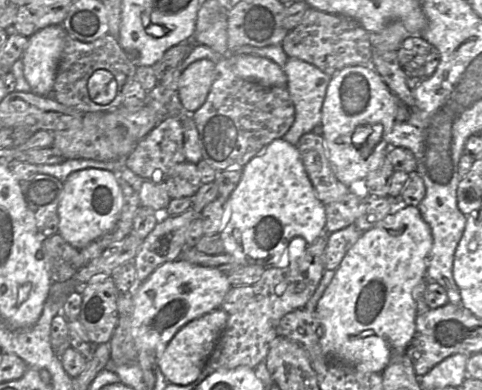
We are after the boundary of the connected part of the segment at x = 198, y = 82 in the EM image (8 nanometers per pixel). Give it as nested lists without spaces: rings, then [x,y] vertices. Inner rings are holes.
[[[202,59],[188,66],[179,78],[178,96],[187,114],[205,102],[214,80],[215,63]]]

